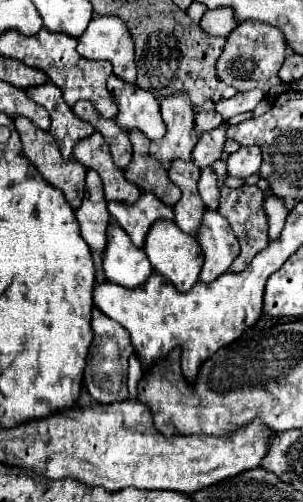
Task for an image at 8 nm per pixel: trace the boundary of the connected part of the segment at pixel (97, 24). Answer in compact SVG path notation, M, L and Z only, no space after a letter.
M94 16L86 34L78 38L78 54L86 60L108 60L120 80L136 82L134 42L120 18Z

